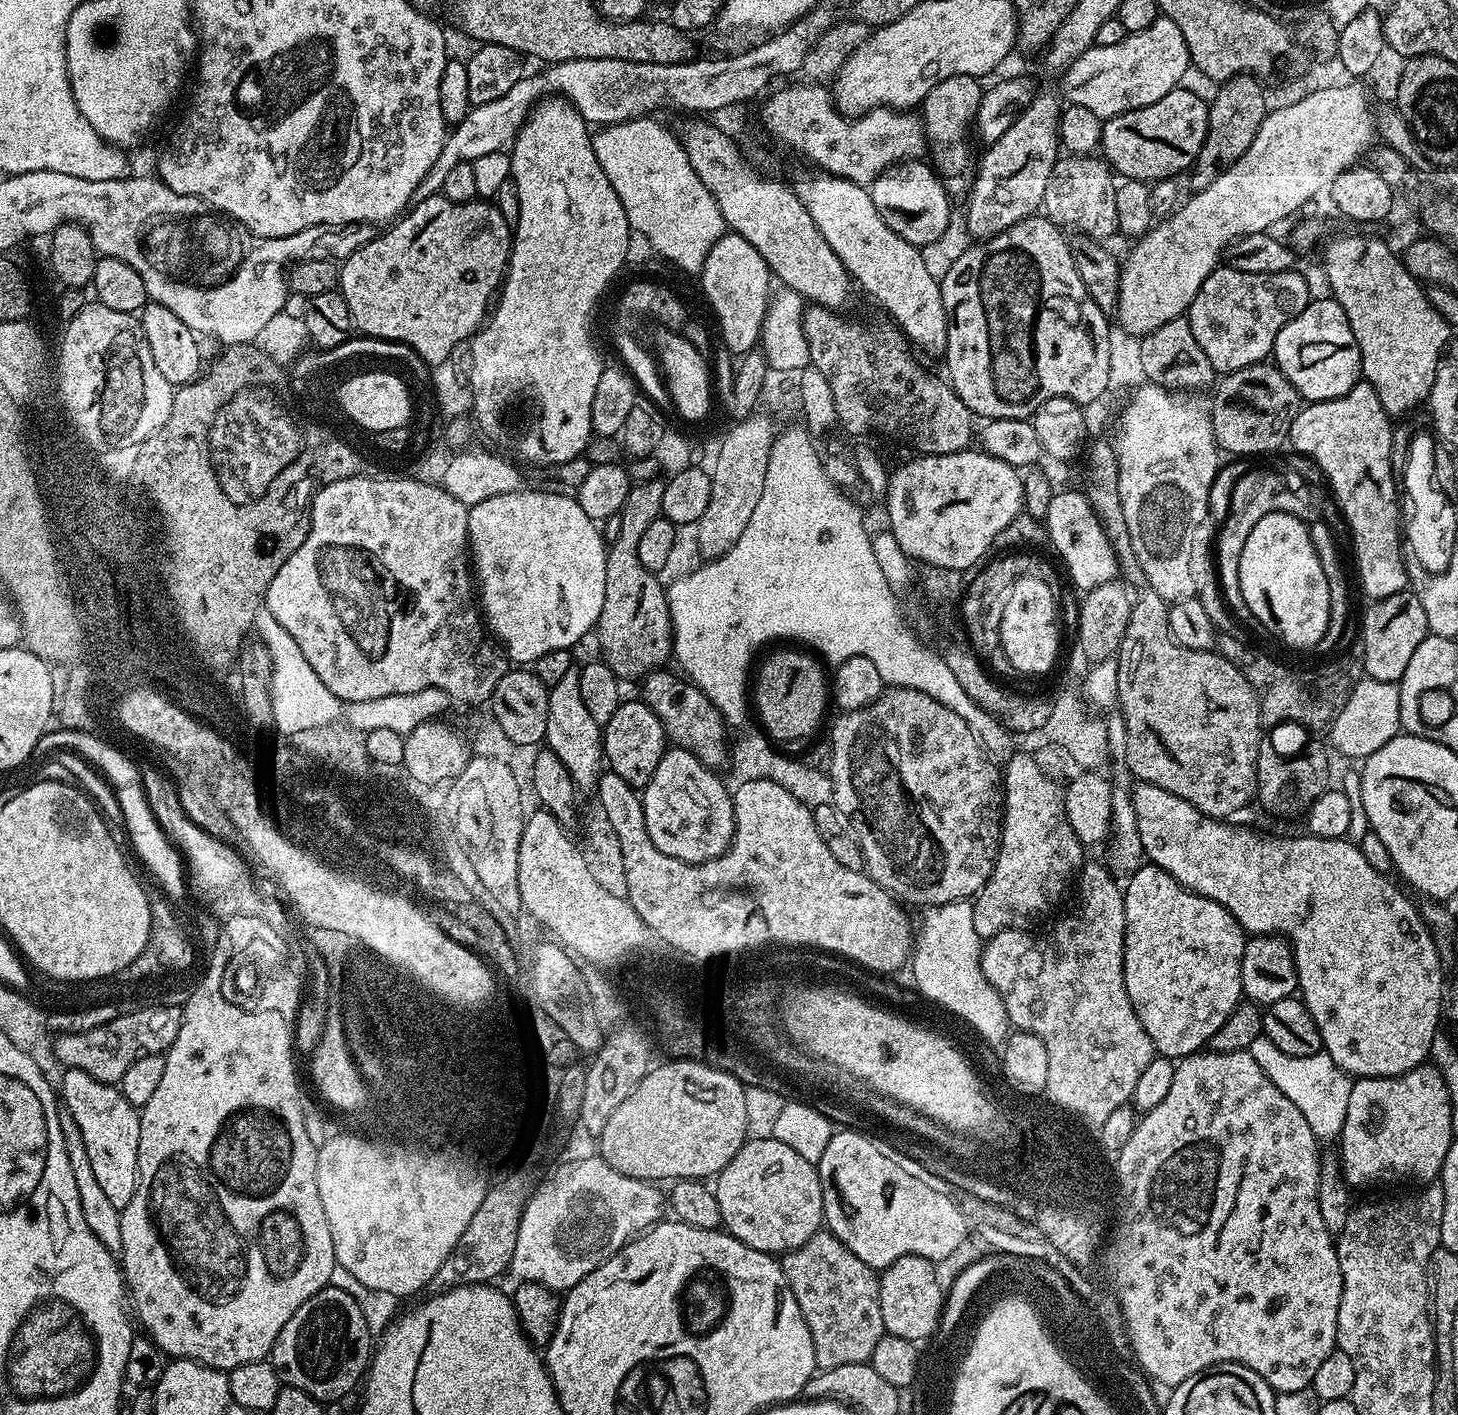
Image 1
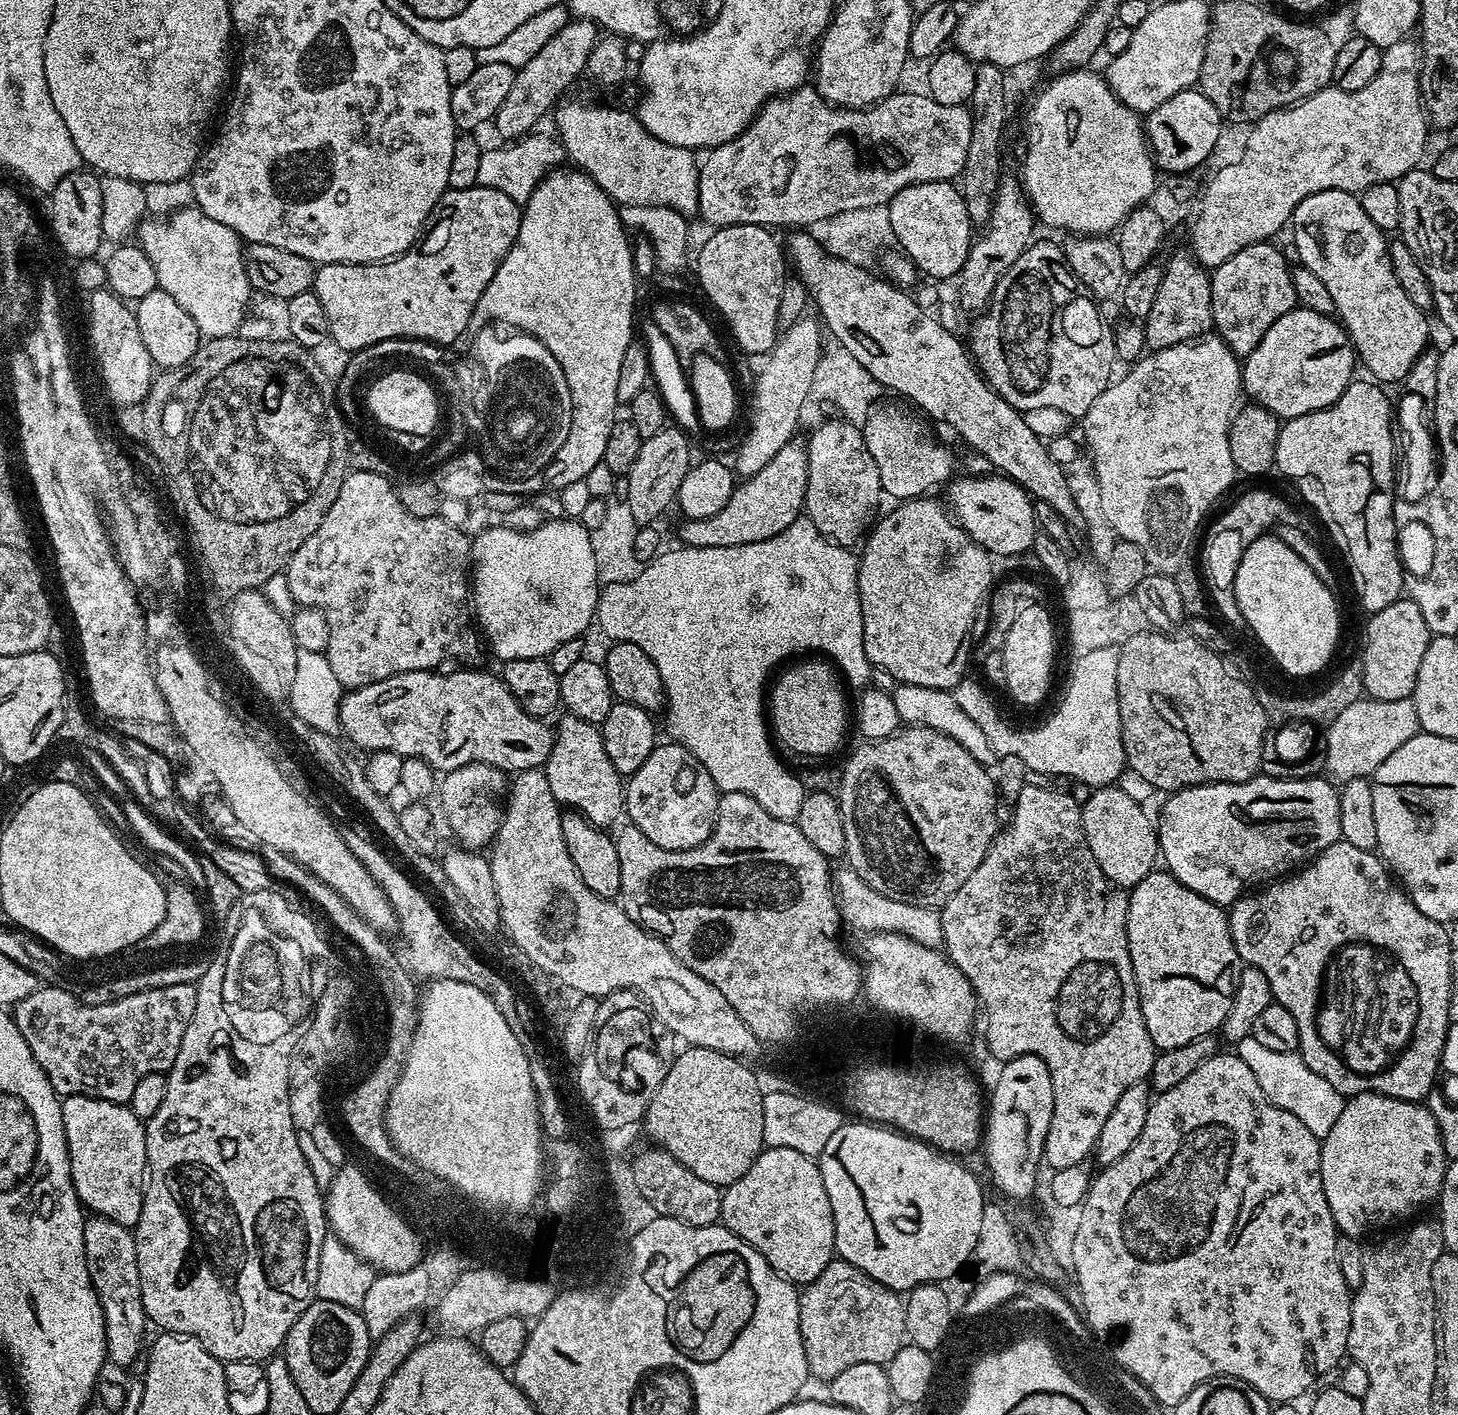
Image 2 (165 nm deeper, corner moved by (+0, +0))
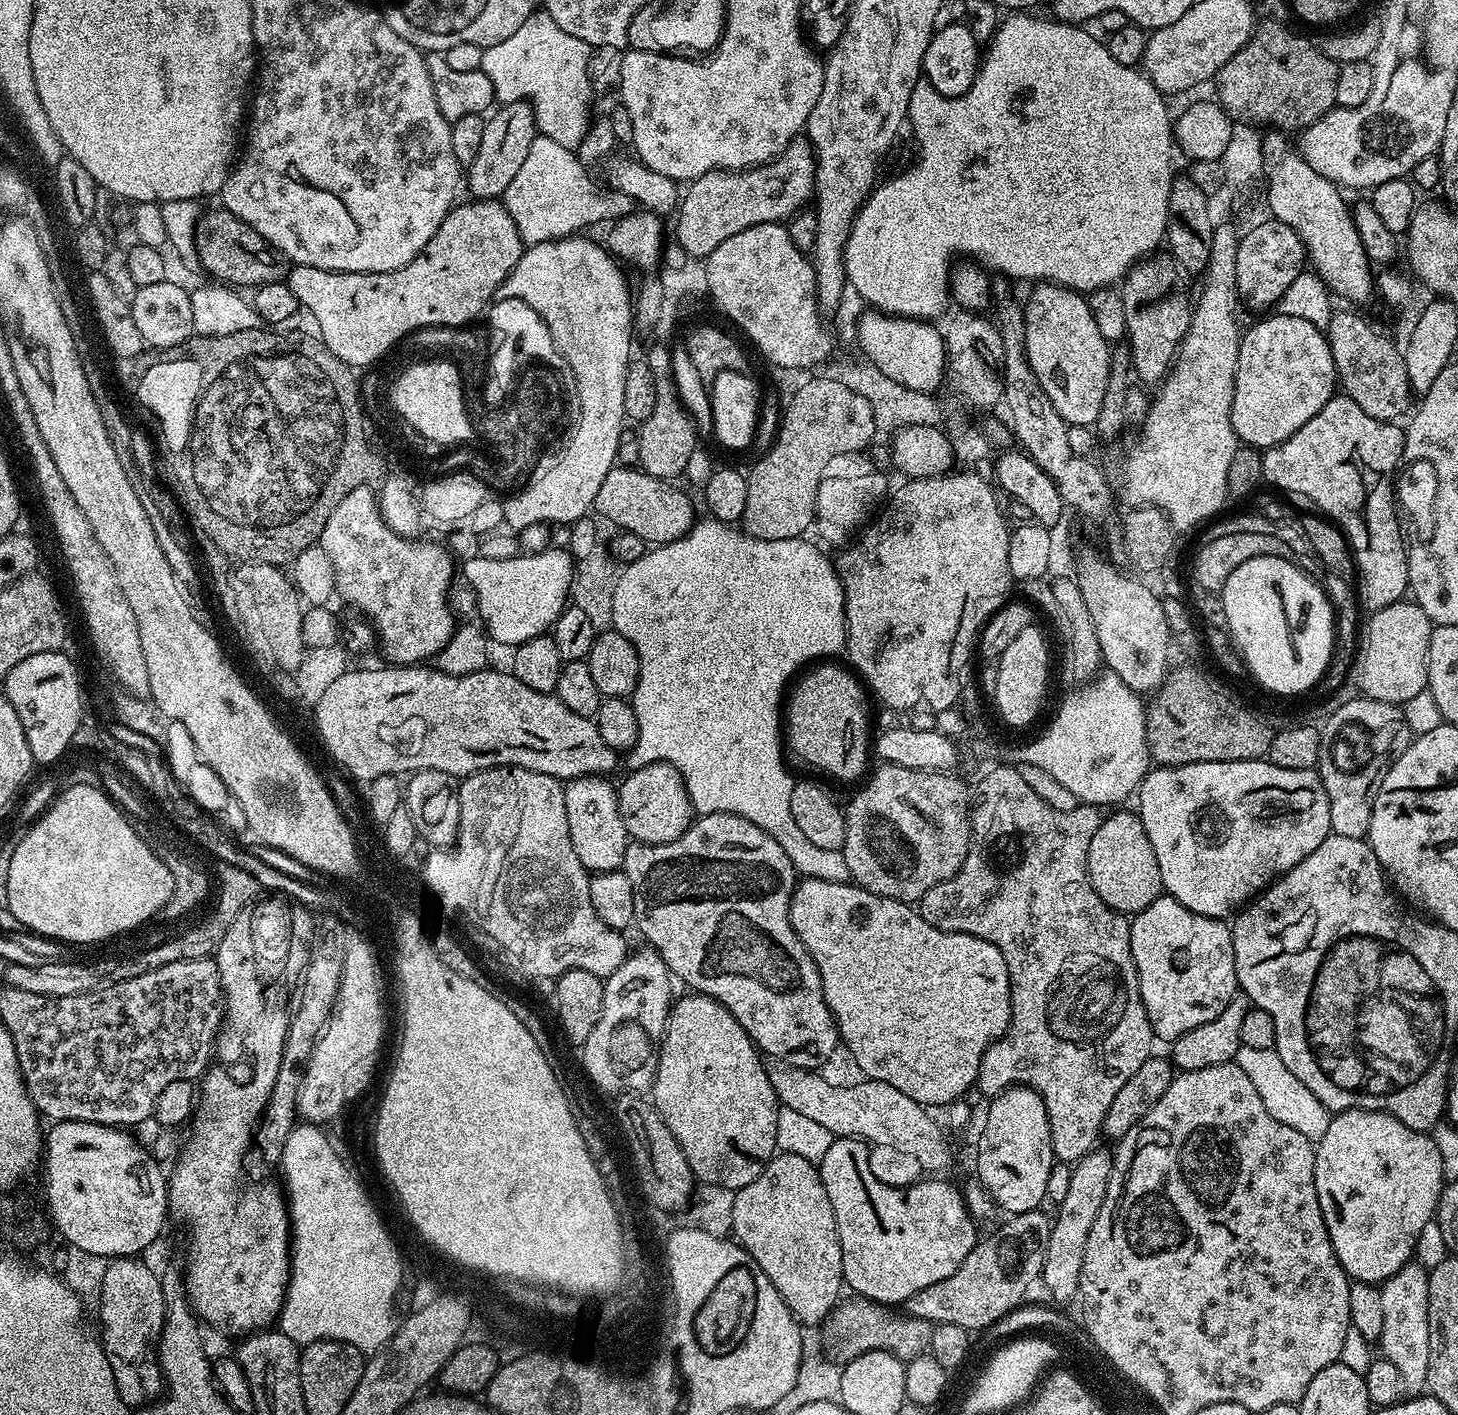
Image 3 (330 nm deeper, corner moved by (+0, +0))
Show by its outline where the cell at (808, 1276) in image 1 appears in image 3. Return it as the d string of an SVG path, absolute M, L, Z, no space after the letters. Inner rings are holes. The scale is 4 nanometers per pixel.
M851 1299L837 1303L822 1325L823 1351L829 1360L843 1366L867 1352L889 1352L894 1358L907 1362L929 1351L934 1329L930 1321L903 1315L887 1304L875 1304L873 1300Z

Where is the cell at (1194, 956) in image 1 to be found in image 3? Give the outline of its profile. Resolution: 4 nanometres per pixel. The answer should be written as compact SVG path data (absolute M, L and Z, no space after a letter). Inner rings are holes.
M1162 894L1146 910L1135 913L1130 920L1130 950L1136 963L1140 997L1150 1018L1152 1035L1157 1041L1171 1042L1198 1026L1206 1026L1238 995L1234 946L1231 927L1215 916L1194 914L1173 896Z

